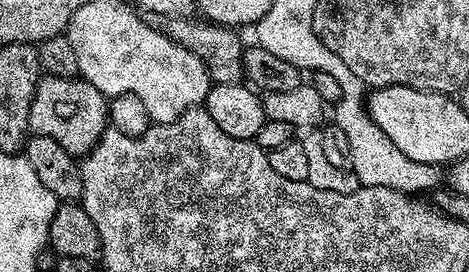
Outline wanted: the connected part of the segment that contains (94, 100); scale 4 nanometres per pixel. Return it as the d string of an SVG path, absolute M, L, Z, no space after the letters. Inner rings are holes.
M44 75L38 86L35 87L33 102L29 106L28 129L36 136L51 137L62 149L76 158L87 155L91 148L99 140L105 128L108 127L107 105L108 97L104 96L97 86L93 86L82 78L71 79L69 77L59 77Z

